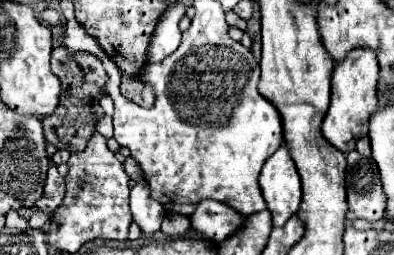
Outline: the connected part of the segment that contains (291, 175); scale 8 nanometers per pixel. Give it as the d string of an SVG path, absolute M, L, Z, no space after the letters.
M282 144L264 164L260 172L260 188L268 210L272 212L274 226L282 226L298 212L302 200L300 176L286 144Z

